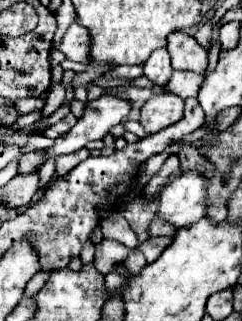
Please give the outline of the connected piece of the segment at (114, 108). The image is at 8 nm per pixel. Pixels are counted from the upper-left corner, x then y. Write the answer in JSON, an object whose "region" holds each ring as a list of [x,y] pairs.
{"region":[[[109,93],[89,101],[83,117],[71,127],[69,133],[55,139],[55,145],[47,149],[47,157],[73,153],[85,147],[89,141],[103,139],[111,127],[127,119],[129,111],[131,111],[131,101]]]}

